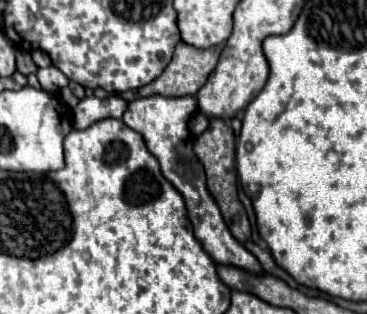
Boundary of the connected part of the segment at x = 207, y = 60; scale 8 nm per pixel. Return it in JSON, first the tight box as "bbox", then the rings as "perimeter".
{"bbox":[132,42,222,98],"perimeter":[[[180,42],[166,70],[154,82],[134,90],[132,96],[146,98],[146,96],[160,94],[166,98],[182,98],[182,96],[196,94],[206,84],[208,76],[214,72],[220,50],[222,46],[212,46],[202,50],[186,42]]]}

